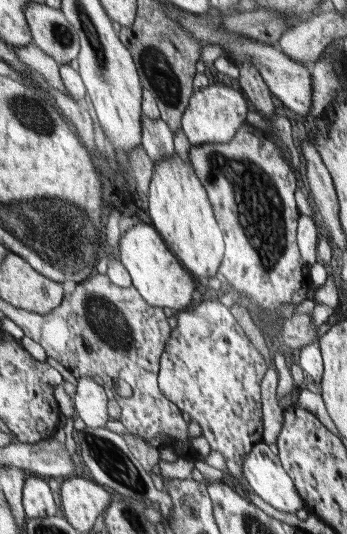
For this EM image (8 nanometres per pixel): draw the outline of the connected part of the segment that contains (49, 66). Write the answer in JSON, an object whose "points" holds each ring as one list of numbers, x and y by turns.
{"points":[[34,44,32,46,24,46,24,48,16,48,16,56,26,66,30,66,36,72,36,76,40,76,46,84,50,84,52,88,64,92,64,86,62,86,62,80,60,80,60,64,52,56,44,54]]}

